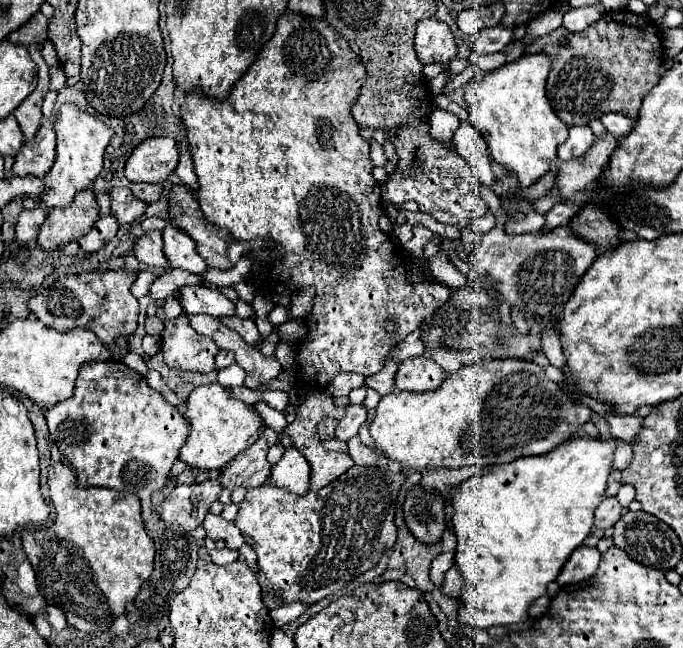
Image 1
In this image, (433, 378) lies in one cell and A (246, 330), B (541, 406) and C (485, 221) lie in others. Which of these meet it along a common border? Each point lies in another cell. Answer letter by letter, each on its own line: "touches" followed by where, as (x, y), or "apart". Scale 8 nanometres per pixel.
A: apart
B: touches (422, 391)
C: apart

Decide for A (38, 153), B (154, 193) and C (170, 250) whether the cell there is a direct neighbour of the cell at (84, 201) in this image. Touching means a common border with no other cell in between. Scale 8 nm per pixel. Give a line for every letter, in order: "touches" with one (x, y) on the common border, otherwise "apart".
A: apart
B: apart
C: apart

